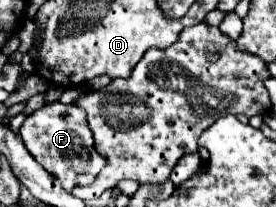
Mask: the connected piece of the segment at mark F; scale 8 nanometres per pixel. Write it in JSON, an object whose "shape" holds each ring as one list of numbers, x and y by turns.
{"shape":[[60,101,46,105,24,119,20,127,20,137,32,157,52,173,66,191,72,191,76,185,90,185,100,169,106,165,106,159,100,157,94,149,92,131,88,129,84,109,76,105,64,105]]}

